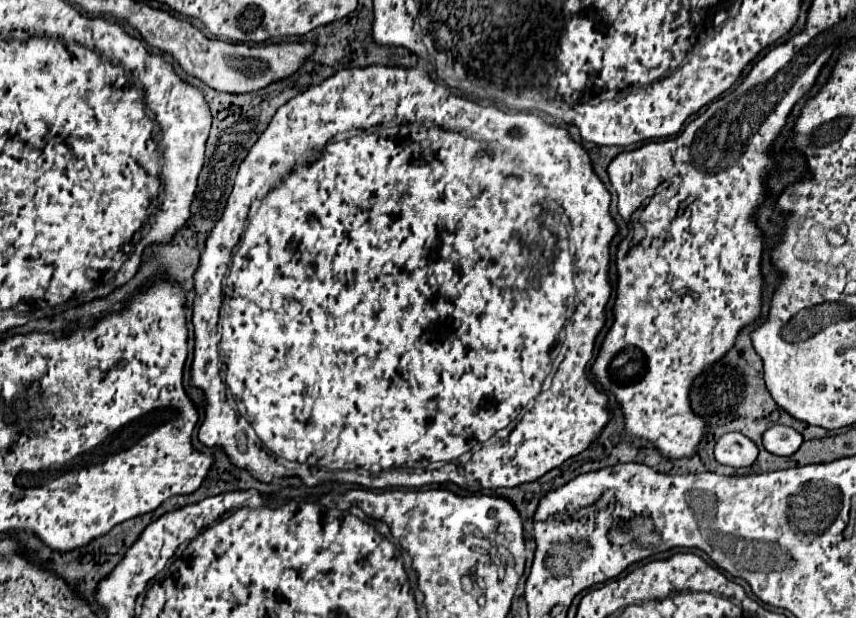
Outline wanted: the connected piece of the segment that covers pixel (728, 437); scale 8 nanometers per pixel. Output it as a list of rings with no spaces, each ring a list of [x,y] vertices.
[[[739,432],[723,434],[715,446],[715,460],[733,468],[747,468],[757,460],[757,456],[757,444]]]

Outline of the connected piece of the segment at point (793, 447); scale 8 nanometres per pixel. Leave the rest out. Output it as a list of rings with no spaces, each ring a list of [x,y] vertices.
[[[771,426],[763,434],[763,446],[777,456],[793,456],[803,444],[803,436],[787,426]]]

